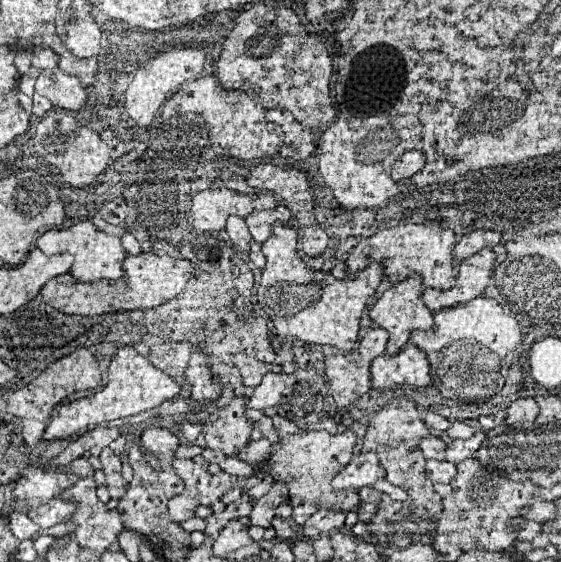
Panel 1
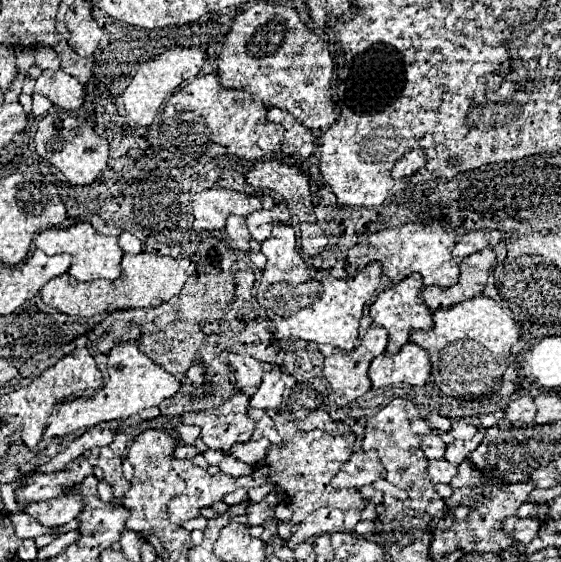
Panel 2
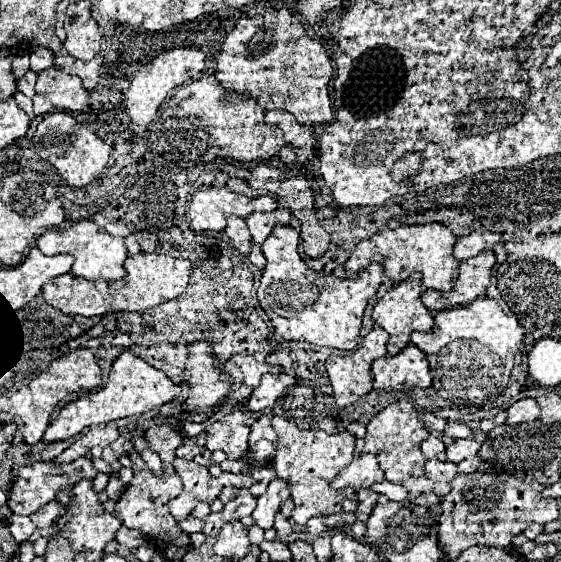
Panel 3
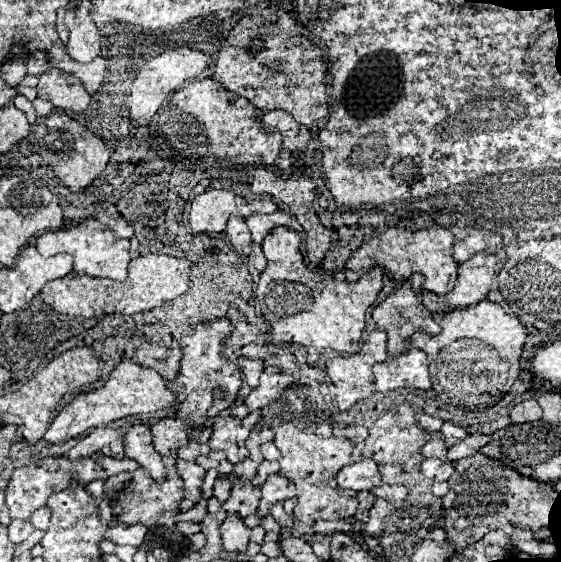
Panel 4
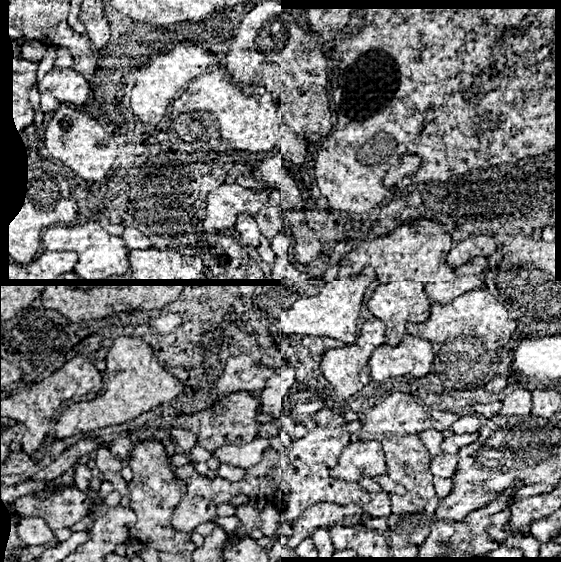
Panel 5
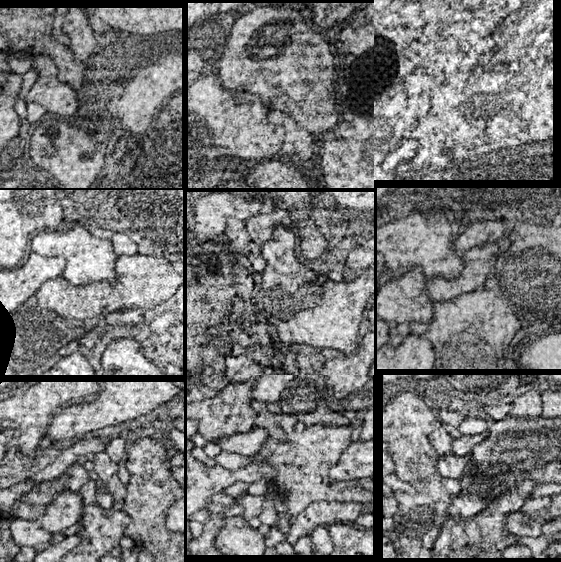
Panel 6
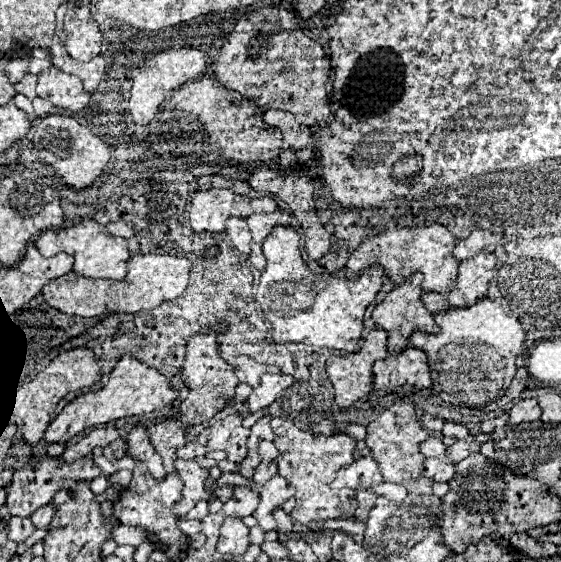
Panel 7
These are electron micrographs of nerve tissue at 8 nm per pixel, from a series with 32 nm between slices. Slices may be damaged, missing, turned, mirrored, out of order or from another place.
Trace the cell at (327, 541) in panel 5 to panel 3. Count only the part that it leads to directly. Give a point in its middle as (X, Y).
(323, 550)

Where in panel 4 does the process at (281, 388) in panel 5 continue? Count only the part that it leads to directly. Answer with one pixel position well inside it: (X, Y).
(269, 386)

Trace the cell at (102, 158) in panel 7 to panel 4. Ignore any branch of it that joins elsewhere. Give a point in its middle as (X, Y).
(77, 155)

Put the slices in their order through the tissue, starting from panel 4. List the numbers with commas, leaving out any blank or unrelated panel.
4, 7, 3, 1, 2, 6, 5

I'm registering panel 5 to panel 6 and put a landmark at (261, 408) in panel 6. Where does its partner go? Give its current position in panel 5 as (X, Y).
(263, 420)

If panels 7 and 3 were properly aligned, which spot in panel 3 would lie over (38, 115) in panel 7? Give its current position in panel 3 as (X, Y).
(38, 115)

